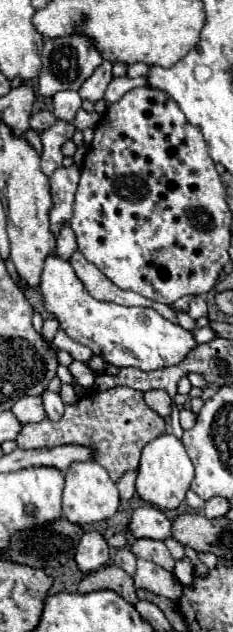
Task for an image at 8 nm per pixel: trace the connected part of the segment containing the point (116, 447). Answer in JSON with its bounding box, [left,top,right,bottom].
[16,386,166,482]

